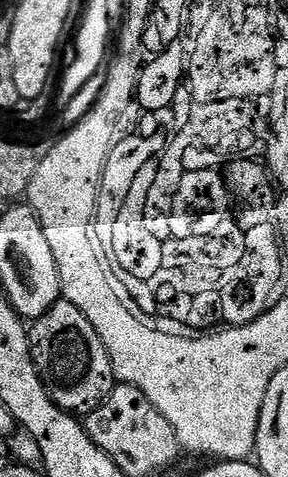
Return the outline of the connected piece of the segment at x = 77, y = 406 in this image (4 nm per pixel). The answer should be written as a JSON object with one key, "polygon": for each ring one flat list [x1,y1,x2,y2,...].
{"polygon":[[57,301,30,327,31,355,43,377,52,402,76,416,92,414,114,392,117,379,109,352,97,336,97,328,85,320,85,312,73,304]]}

